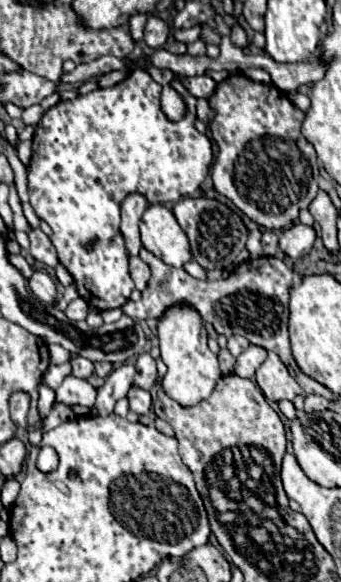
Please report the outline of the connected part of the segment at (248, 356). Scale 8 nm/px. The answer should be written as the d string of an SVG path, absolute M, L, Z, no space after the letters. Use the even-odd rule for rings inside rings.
M249 345L239 357L237 357L237 365L235 365L235 375L239 377L247 377L247 379L255 379L255 371L257 367L265 361L267 351L263 347L257 345Z

